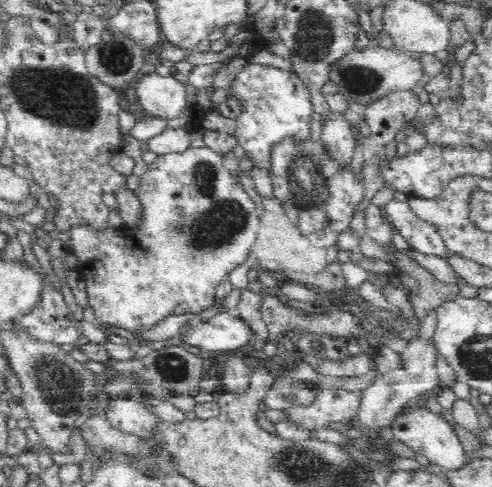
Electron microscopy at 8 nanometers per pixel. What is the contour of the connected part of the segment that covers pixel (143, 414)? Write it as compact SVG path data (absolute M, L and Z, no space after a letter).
M128 396L112 403L106 412L106 417L115 427L120 427L126 432L138 433L142 437L149 437L153 428L158 424L158 417L150 413L135 398Z

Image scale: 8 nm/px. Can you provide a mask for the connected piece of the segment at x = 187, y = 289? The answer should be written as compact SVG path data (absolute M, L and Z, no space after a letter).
M190 146L184 152L167 152L158 155L153 160L153 163L149 164L147 172L140 177L140 184L138 184L138 190L135 191L135 195L137 201L141 204L141 215L137 225L132 228L129 228L126 222L118 224L118 226L112 226L110 222L107 222L105 227L100 227L99 229L94 229L88 223L84 223L71 226L67 231L62 231L58 235L61 243L68 247L70 252L76 254L78 259L76 270L81 280L86 281L88 303L94 310L93 315L95 319L99 324L109 324L112 327L131 332L142 330L142 328L152 328L154 324L173 314L179 305L184 305L189 312L196 314L211 308L214 305L216 288L229 277L235 268L242 266L248 260L261 224L260 211L257 210L256 204L250 199L242 184L224 167L222 156L206 146Z

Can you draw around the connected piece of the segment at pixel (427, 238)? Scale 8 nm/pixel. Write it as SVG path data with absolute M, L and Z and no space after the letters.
M394 198L382 210L390 216L394 231L400 233L416 252L435 254L448 260L445 258L447 248L439 232L412 211L408 202Z

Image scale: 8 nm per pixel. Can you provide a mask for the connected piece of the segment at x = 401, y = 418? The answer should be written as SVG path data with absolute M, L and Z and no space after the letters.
M405 405L391 425L391 437L398 442L403 442L412 452L426 456L432 464L438 464L446 471L460 468L468 462L455 429L442 416L430 412L425 406L421 408L421 406Z

